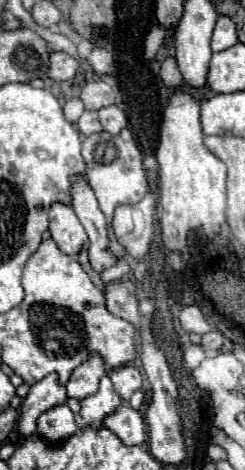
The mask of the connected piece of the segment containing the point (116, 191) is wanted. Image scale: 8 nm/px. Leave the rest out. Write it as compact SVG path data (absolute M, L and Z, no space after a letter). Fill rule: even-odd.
M125 128L117 136L107 132L91 134L83 140L83 158L87 164L87 182L93 188L99 208L107 222L113 218L113 210L121 204L137 204L147 194L147 176L143 168L143 156L135 144L131 132Z

